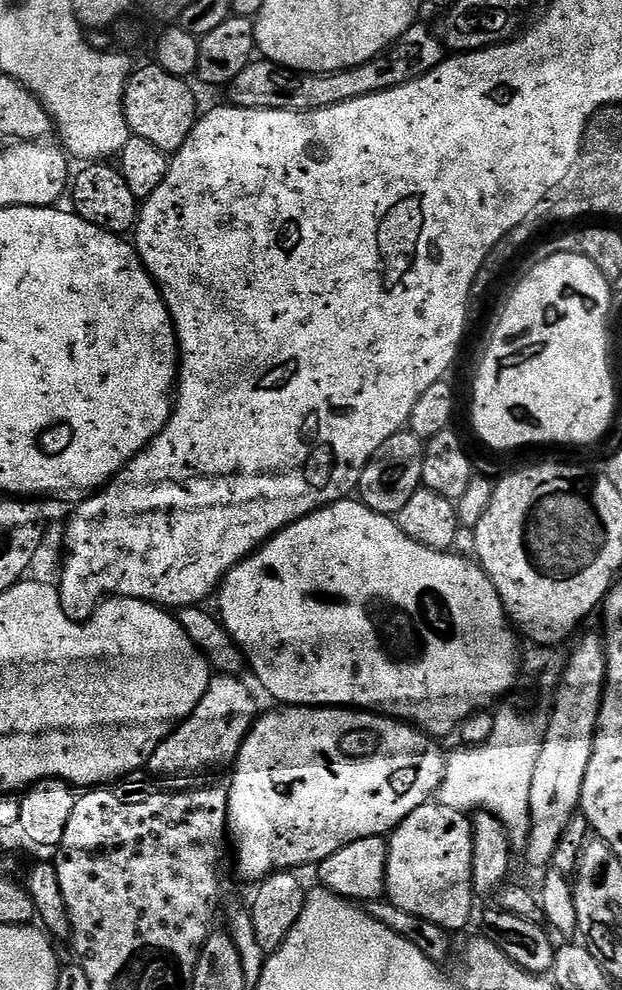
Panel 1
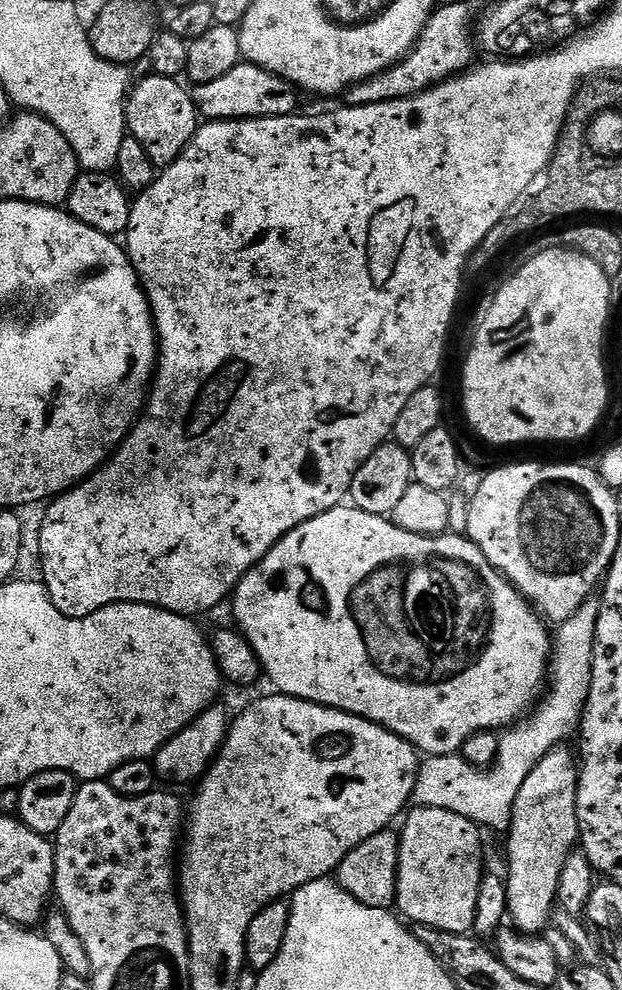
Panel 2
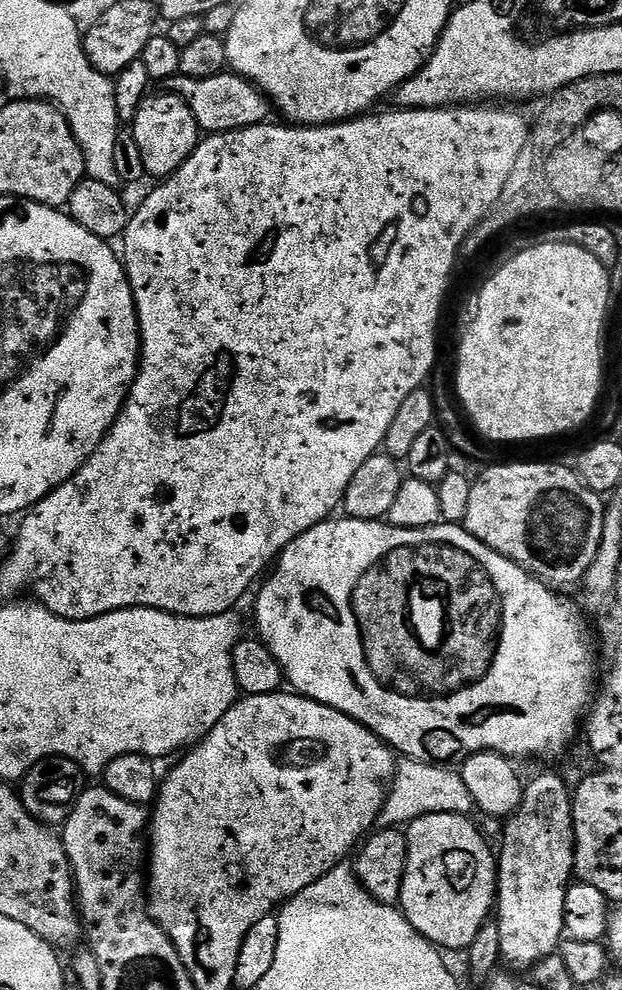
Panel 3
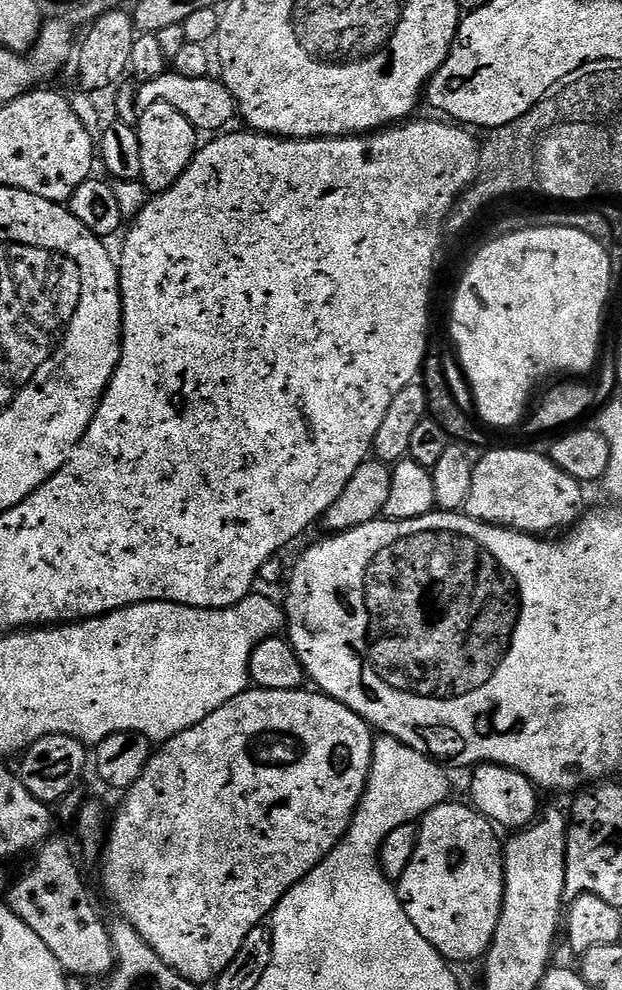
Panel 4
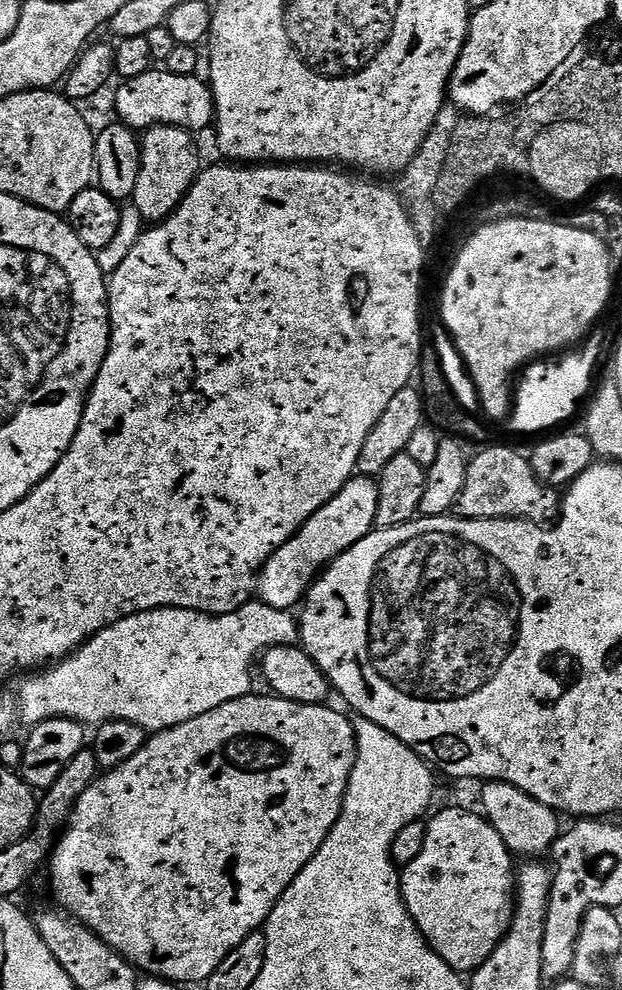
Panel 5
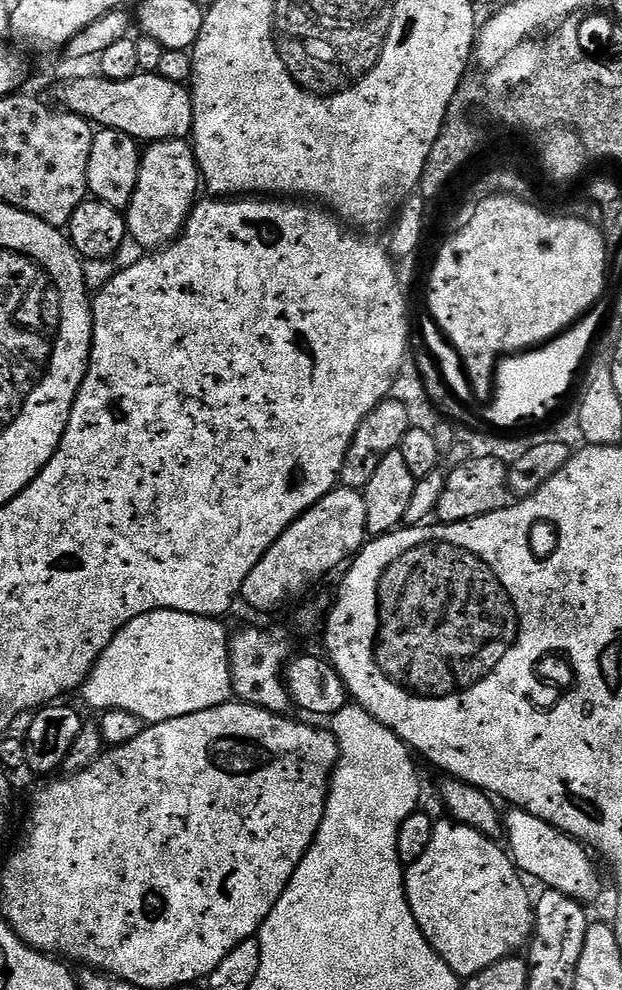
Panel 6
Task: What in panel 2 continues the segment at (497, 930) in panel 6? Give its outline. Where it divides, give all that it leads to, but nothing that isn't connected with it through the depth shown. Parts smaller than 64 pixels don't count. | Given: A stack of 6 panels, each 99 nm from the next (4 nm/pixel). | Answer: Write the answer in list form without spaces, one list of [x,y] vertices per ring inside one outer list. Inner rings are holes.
[[[416,806],[407,816],[408,821],[400,832],[400,869],[395,902],[399,915],[422,928],[433,928],[454,936],[471,933],[478,910],[480,883],[486,875],[481,829],[449,808]]]

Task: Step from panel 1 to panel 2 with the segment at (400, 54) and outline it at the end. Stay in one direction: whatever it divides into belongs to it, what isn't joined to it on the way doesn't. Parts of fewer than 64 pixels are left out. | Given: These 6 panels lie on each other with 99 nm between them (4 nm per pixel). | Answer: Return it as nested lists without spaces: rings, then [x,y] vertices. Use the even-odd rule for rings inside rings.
[[[441,3],[426,22],[420,40],[409,50],[407,56],[384,72],[374,74],[362,82],[352,84],[342,93],[342,100],[347,107],[374,106],[378,102],[394,102],[425,92],[452,76],[467,72],[473,67],[474,52],[474,12],[468,4]],[[247,62],[236,64],[234,70],[230,70],[230,74],[222,74],[222,78],[214,78],[214,82],[195,85],[191,94],[196,102],[197,113],[205,121],[290,116],[299,109],[296,107],[300,104],[301,96],[296,85],[291,84],[286,78]]]

